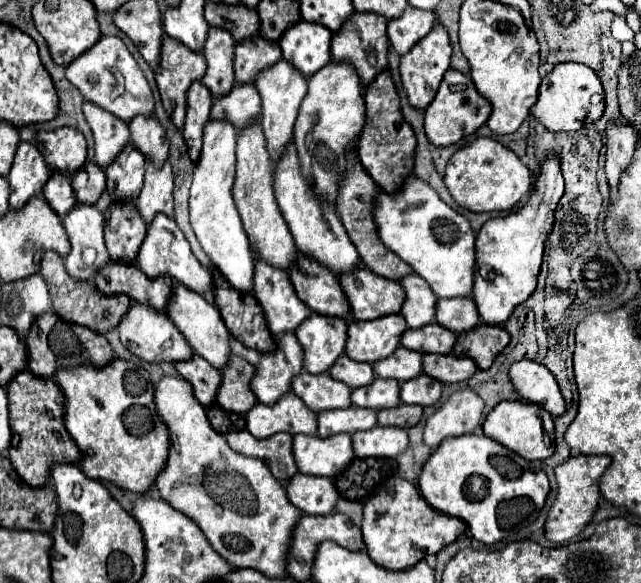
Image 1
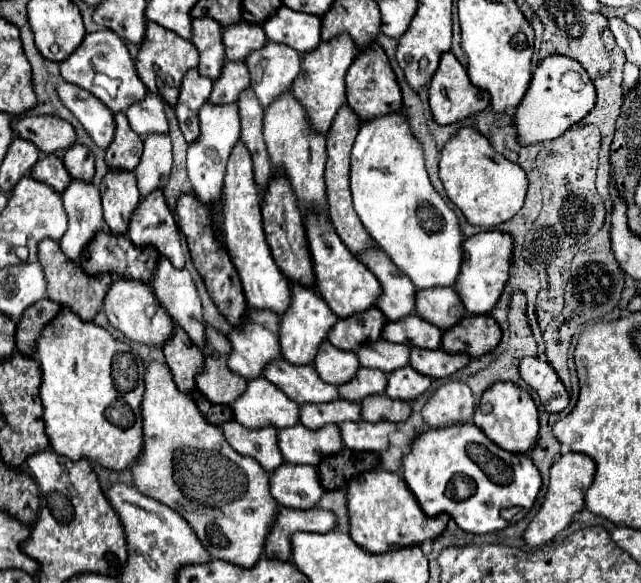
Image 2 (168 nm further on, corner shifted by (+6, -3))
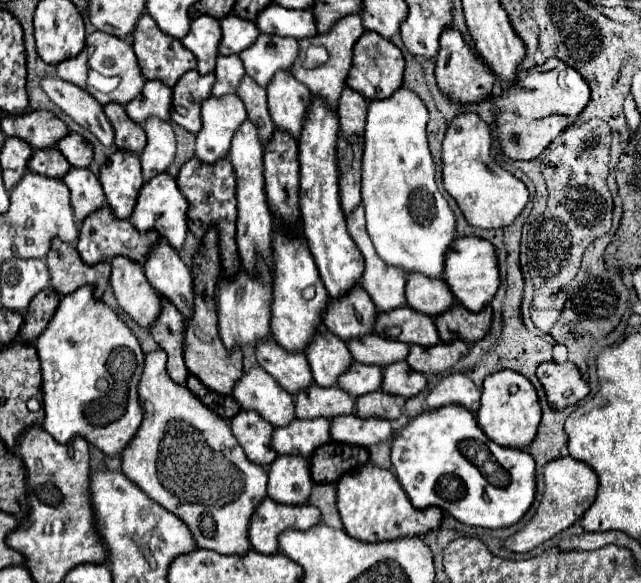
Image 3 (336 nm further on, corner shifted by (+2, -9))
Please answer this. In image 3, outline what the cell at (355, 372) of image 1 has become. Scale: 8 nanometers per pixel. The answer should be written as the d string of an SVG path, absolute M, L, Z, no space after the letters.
M320 326L312 344L306 350L306 358L312 366L314 382L318 386L334 386L336 380L350 368L352 356L344 340L328 332L326 326Z

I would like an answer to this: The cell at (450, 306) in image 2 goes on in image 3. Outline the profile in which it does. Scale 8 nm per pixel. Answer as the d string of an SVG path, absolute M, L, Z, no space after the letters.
M410 274L406 282L406 302L410 308L436 318L454 306L454 294L444 280Z

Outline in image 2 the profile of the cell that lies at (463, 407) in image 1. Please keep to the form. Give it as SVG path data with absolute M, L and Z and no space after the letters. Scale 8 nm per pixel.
M450 380L444 382L424 404L422 418L430 428L450 426L456 422L472 422L474 396L468 384Z

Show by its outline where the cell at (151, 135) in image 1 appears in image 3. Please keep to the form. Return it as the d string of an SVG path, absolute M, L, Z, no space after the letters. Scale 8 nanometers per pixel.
M148 80L138 98L124 106L128 116L136 124L144 124L148 118L170 120L172 110L172 90L164 86L160 80Z

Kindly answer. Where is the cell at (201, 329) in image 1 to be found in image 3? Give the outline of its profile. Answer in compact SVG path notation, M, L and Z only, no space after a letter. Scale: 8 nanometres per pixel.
M160 240L148 254L144 272L150 286L168 302L172 302L184 318L192 314L192 270L180 260L176 250L170 248L166 240Z

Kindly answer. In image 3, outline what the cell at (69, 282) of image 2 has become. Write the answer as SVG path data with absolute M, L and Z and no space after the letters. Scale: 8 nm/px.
M52 240L50 252L46 256L46 264L50 268L50 286L60 294L72 294L80 286L94 286L94 298L100 300L108 280L110 280L110 264L102 262L96 266L86 266L80 260L80 254L72 244L62 240Z

